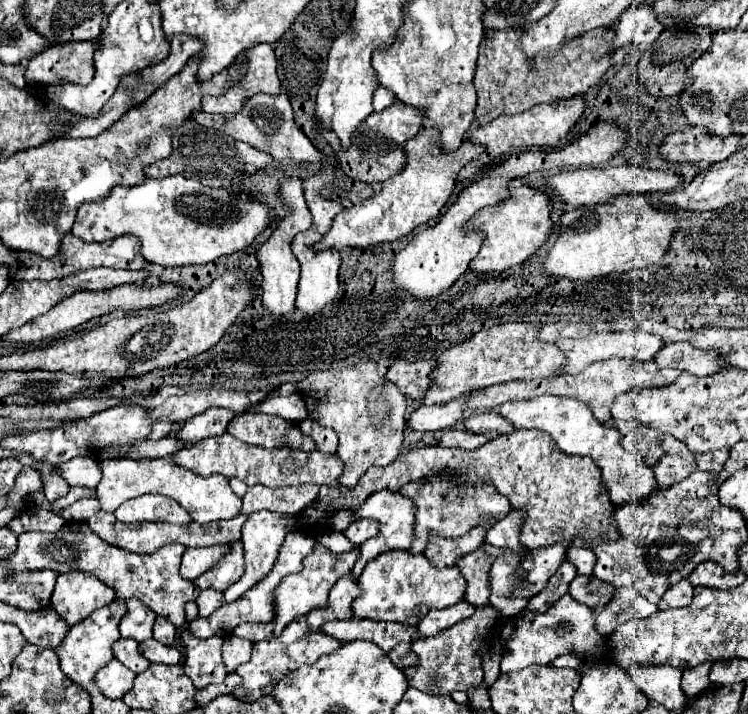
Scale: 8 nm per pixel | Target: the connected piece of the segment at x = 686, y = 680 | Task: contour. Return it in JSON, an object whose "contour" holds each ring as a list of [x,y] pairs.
{"contour":[[[704,661],[702,665],[696,665],[692,669],[684,669],[682,691],[686,693],[686,697],[696,697],[696,693],[700,693],[700,691],[710,687],[708,673],[710,673],[712,665],[714,665],[712,661]]]}

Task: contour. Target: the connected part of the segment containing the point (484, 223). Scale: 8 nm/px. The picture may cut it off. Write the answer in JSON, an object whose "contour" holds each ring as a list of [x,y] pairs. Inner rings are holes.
{"contour":[[[528,185],[512,187],[512,197],[506,203],[482,209],[482,213],[476,213],[472,221],[468,223],[468,229],[478,229],[486,233],[486,239],[482,243],[480,253],[476,259],[472,259],[470,269],[480,273],[492,273],[492,271],[504,271],[508,267],[520,265],[530,255],[536,253],[540,245],[552,235],[554,221],[550,219],[552,213],[552,201],[542,189],[534,189]]]}

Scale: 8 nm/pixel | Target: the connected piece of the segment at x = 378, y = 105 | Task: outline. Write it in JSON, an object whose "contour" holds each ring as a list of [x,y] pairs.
{"contour":[[[378,87],[376,93],[374,93],[374,111],[382,111],[388,105],[392,105],[394,101],[396,101],[396,97],[394,97],[392,91],[388,91],[384,87]]]}

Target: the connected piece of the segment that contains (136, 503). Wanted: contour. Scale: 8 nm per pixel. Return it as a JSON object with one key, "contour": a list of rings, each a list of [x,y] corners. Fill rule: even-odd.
{"contour":[[[140,495],[136,499],[128,499],[116,509],[116,519],[122,523],[166,521],[180,525],[192,521],[186,509],[164,495]]]}

